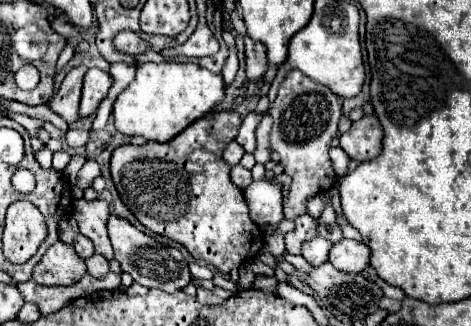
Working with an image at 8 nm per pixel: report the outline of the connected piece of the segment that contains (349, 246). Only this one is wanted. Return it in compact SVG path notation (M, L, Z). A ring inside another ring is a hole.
M344 238L330 248L330 262L344 272L364 272L370 264L370 248L364 242Z

